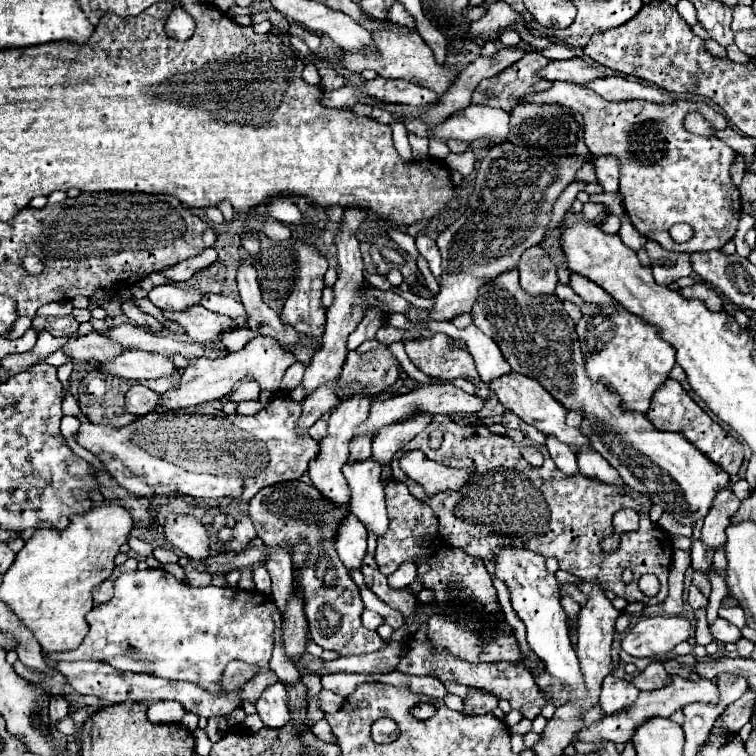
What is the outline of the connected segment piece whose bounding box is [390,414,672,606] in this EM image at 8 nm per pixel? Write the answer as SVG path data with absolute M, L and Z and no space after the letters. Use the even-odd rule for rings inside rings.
M438 414L434 418L436 420L432 420L424 432L416 434L394 456L390 466L394 480L406 484L416 500L430 504L438 518L438 534L444 538L444 542L482 560L492 560L496 556L494 552L500 548L528 548L544 558L554 556L560 564L560 570L574 572L578 578L600 580L604 590L612 590L616 596L628 602L640 600L646 606L652 606L666 600L668 570L672 564L672 536L650 522L648 510L652 502L648 498L632 492L630 488L616 492L616 488L608 488L596 480L586 480L586 476L580 474L564 476L544 448L544 464L536 468L526 462L520 452L524 446L536 446L528 438L514 442L508 436L492 434L482 422L456 424L446 414ZM436 424L444 424L446 432L442 446L432 450L428 446L428 434L436 428ZM408 450L424 450L424 454L438 464L472 470L472 478L460 490L446 490L434 496L426 496L424 488L408 478L406 472L398 466L402 454ZM622 508L632 508L638 512L640 528L636 532L622 534L618 552L604 554L600 550L600 540L614 532L612 516ZM624 568L632 568L634 572L634 580L630 584L622 582ZM644 574L654 574L660 580L660 592L652 598L638 588L638 580Z

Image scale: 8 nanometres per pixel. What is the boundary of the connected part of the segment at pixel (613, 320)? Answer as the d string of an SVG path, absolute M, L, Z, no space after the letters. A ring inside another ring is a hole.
M586 304L582 320L576 324L582 354L586 358L586 374L592 382L604 382L622 398L622 408L628 412L646 414L654 392L668 380L676 364L676 352L656 336L656 328L648 328L644 320L624 308L600 308Z

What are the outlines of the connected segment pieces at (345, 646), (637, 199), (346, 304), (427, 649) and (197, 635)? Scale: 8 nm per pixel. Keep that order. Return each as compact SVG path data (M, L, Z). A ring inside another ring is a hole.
M296 480L296 482L284 482L284 484L274 484L274 486L262 488L250 500L250 512L248 514L252 516L252 520L256 524L256 532L264 540L264 544L280 546L280 548L294 548L294 546L298 546L302 542L308 544L308 548L310 548L308 562L296 570L296 592L304 602L304 614L306 614L306 620L308 620L310 638L318 646L322 646L324 650L336 650L340 656L378 652L378 650L384 650L388 646L378 636L378 632L368 630L368 628L362 626L360 616L364 612L364 604L362 604L362 598L360 598L360 590L352 582L348 572L344 572L344 564L340 562L340 558L336 554L336 548L334 548L338 528L340 528L342 520L348 516L346 506L338 506L338 504L330 502L320 492L316 492L316 488L312 484L308 484L304 480Z
M556 82L550 90L518 98L518 104L558 104L584 116L584 140L592 156L614 156L620 162L620 196L626 214L644 238L658 242L666 250L692 254L722 248L736 234L742 214L740 192L730 178L736 152L716 134L698 136L684 128L684 118L690 112L700 112L716 130L728 126L728 120L704 102L610 102L586 86ZM678 222L694 228L692 240L676 244L670 238L670 228Z
M346 208L344 212L344 222L340 226L340 232L336 236L336 246L338 246L338 266L340 274L334 284L334 302L326 310L326 328L324 328L324 348L316 352L306 366L302 386L306 388L306 394L312 392L312 388L318 388L324 384L324 380L334 380L342 372L342 364L346 360L348 348L346 348L346 338L348 334L362 322L364 312L368 308L368 302L364 300L364 264L362 264L362 254L360 254L360 242L356 238L356 228L364 220L364 212L356 212L356 208Z
M428 622L418 624L418 630L410 636L408 640L408 648L400 660L400 664L396 666L396 670L404 672L404 674L418 674L418 676L434 676L440 682L454 682L454 684L466 684L472 688L480 688L486 690L490 694L496 694L498 698L504 698L510 702L512 708L520 710L524 718L534 720L540 710L544 708L544 698L532 678L532 674L528 672L528 668L524 668L524 664L516 664L516 662L490 662L490 664L470 664L466 660L460 660L458 656L452 656L450 652L446 652L446 648L436 648L430 640L428 640Z
M160 568L124 572L114 582L112 600L98 604L88 612L86 620L90 624L90 632L86 634L84 642L72 652L60 652L60 656L46 656L46 658L48 660L96 660L96 662L110 664L112 668L122 672L140 672L140 674L150 674L166 680L188 680L208 690L218 690L220 676L228 662L242 660L242 662L254 663L260 667L261 672L242 687L238 705L238 708L242 708L246 700L255 705L262 692L278 680L269 667L272 656L272 632L274 632L274 622L270 618L272 608L274 608L272 598L260 592L218 588L212 584L204 588L196 588L176 580L172 574Z

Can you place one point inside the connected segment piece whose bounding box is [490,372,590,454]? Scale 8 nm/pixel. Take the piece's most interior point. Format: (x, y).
(524, 396)

